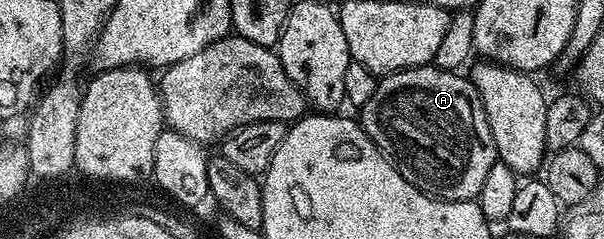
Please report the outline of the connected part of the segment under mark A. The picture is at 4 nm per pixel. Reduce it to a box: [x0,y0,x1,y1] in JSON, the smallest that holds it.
[359,66,498,200]

